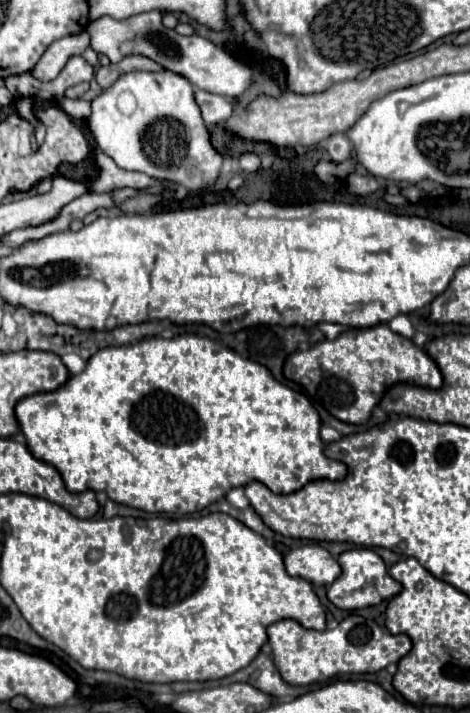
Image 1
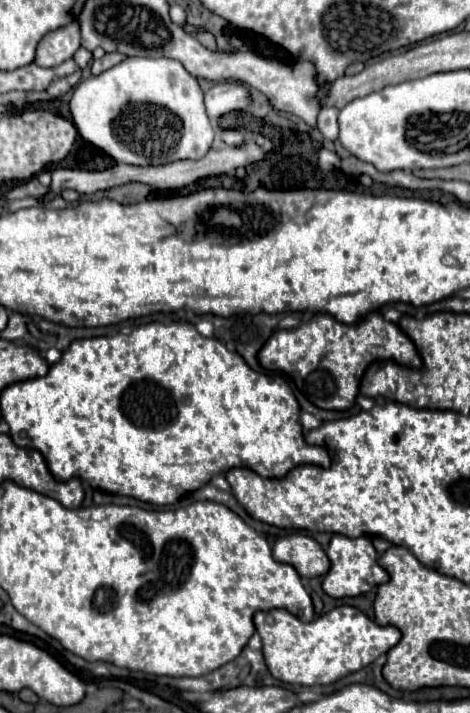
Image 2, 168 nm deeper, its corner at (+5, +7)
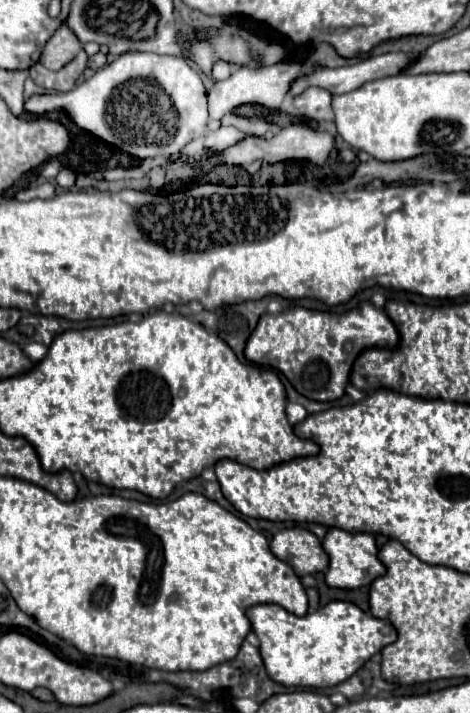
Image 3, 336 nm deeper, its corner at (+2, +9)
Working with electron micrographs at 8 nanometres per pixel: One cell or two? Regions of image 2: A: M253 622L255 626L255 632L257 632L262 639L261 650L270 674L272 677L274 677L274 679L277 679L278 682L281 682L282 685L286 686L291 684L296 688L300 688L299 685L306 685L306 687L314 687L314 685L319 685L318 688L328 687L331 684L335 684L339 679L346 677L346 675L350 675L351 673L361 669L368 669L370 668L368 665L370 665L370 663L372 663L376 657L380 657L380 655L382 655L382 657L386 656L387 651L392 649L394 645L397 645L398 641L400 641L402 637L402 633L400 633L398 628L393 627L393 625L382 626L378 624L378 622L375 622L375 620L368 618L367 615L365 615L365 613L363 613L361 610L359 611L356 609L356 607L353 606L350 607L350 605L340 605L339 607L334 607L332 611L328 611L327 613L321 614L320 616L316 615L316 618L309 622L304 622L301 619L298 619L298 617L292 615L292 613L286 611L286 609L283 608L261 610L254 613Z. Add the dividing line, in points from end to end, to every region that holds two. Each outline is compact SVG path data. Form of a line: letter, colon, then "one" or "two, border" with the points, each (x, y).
A: one

